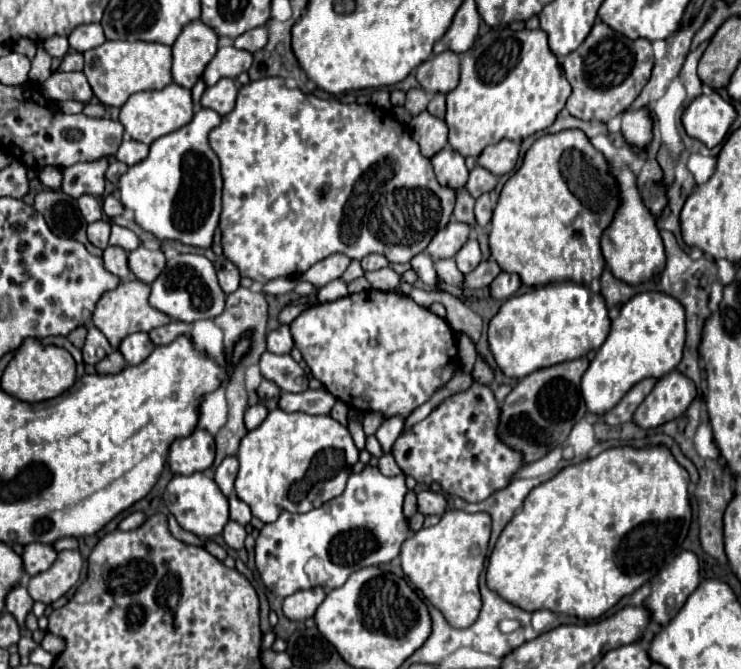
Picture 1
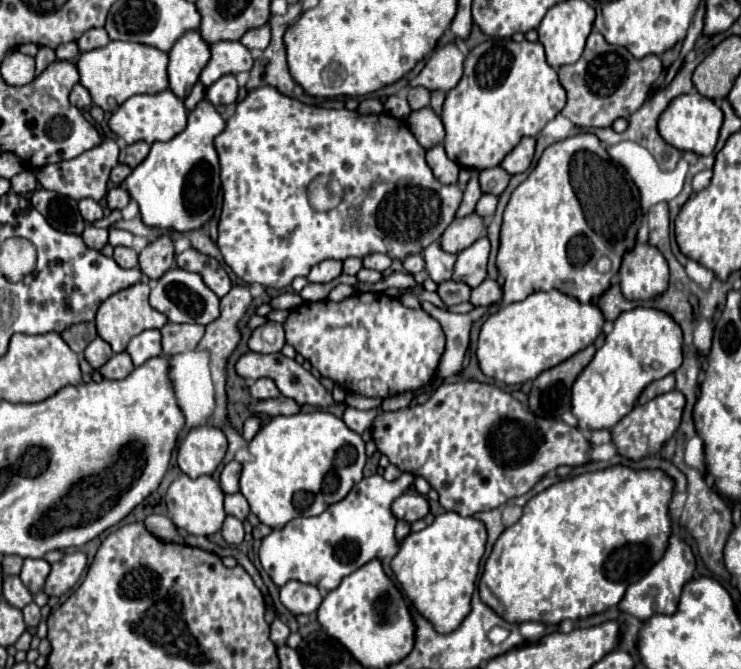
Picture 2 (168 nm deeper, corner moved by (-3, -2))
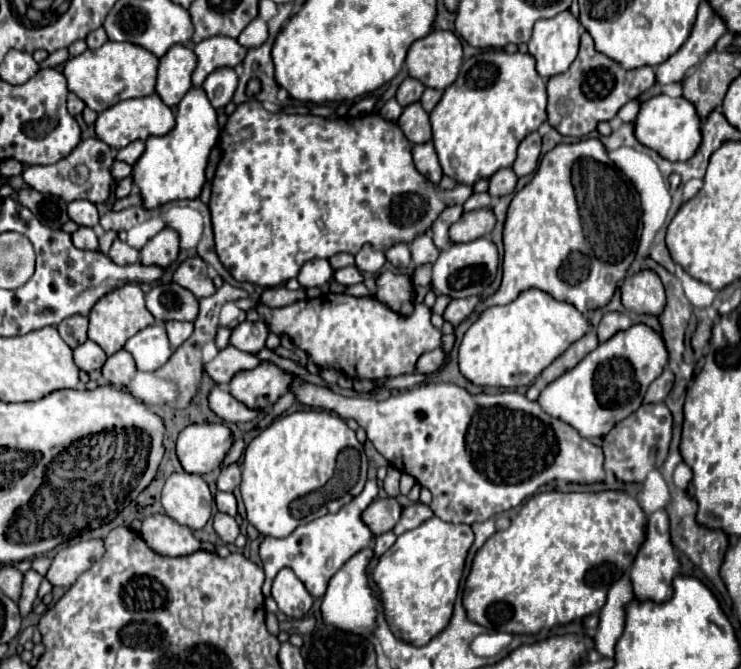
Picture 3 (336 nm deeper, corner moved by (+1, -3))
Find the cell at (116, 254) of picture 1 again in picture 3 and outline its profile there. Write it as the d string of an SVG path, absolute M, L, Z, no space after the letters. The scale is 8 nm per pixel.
M114 240L108 256L112 258L112 262L116 262L120 266L122 264L134 264L140 258L140 254L134 248L130 248L126 242L122 242L122 240Z

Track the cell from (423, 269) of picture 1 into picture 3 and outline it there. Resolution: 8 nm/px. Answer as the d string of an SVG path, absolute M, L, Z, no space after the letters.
M394 244L392 248L388 248L386 252L386 258L390 260L390 264L396 268L396 270L400 270L400 272L404 272L408 266L410 266L410 248L408 248L408 244Z

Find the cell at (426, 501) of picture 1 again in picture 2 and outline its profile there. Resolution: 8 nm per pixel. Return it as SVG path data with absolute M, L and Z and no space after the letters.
M404 493L400 495L392 505L390 505L390 511L396 519L400 521L406 521L406 523L414 523L418 519L422 519L430 507L428 507L428 501L426 497L422 495L410 495L410 493Z

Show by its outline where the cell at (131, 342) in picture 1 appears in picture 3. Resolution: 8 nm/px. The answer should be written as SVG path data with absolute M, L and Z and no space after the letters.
M154 324L140 330L124 344L124 350L132 354L136 368L144 372L158 370L172 356L164 324Z

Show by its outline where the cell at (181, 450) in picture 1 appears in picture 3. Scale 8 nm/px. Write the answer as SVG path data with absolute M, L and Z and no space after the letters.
M224 424L186 426L176 442L176 454L188 474L208 474L220 466L232 446L232 432Z

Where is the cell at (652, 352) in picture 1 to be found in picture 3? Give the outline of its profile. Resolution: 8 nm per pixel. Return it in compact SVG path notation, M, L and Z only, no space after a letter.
M634 324L626 330L616 332L610 340L602 342L596 350L592 350L578 366L574 366L572 370L564 372L558 380L548 384L540 392L538 404L550 416L576 428L584 438L604 436L610 432L610 428L614 428L614 424L618 424L620 420L630 416L642 404L642 398L644 398L648 386L662 374L666 364L668 364L668 348L666 348L666 342L662 340L662 336L646 324Z

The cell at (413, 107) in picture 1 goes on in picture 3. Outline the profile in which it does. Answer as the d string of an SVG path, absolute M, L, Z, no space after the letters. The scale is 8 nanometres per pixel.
M406 78L406 80L400 84L398 92L396 92L396 100L398 100L398 104L400 104L402 108L406 108L406 106L410 106L410 104L414 104L414 102L420 102L420 96L422 96L424 90L426 90L426 86L424 86L422 82L418 82L418 80L414 80L414 78Z

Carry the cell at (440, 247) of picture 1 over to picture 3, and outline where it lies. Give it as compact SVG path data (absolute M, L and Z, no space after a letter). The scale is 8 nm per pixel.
M480 208L464 212L462 218L450 226L450 244L470 242L482 236L488 236L496 224L494 212L490 208Z

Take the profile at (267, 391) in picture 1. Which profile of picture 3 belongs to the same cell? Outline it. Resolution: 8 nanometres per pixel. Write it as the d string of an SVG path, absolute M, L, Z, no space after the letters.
M264 362L254 370L238 372L230 382L230 392L248 408L268 408L288 392L290 380L282 368Z

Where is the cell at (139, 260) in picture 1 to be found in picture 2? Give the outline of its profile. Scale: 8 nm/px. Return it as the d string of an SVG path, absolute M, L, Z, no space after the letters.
M168 235L158 237L140 251L140 269L150 279L160 279L174 267L174 243Z

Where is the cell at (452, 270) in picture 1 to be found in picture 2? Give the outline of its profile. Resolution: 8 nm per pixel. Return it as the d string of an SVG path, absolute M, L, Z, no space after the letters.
M438 241L430 243L424 251L422 251L424 263L426 263L426 271L430 273L430 279L434 283L442 283L450 279L450 267L454 267L454 259L456 255L446 253Z

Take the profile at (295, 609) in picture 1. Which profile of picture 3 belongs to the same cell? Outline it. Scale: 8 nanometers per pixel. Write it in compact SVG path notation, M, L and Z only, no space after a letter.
M282 568L274 578L272 598L286 616L296 620L300 620L312 608L314 602L312 594L306 590L306 586L296 578L296 574L290 568Z

